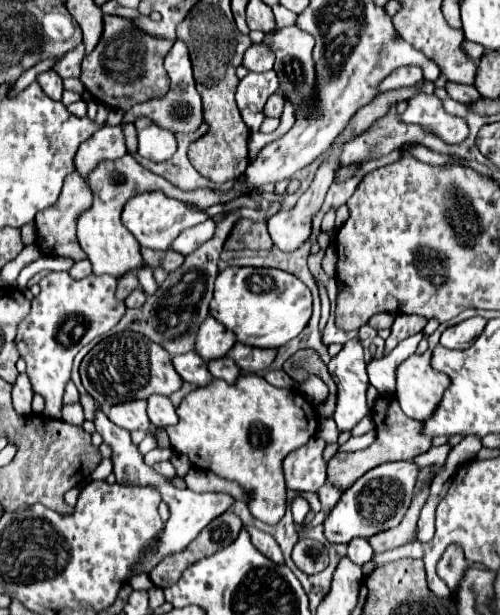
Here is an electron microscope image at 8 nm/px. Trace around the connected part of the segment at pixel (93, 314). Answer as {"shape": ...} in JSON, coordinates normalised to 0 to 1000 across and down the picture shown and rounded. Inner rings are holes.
{"shape":[[[100,442],[80,455],[80,478],[64,488],[60,511],[36,527],[32,566],[52,585],[64,634],[92,650],[88,676],[124,680],[124,641],[140,618],[148,579],[196,543],[228,533],[248,514],[248,504],[248,491],[232,485],[232,452],[224,449],[184,446],[164,455],[144,455],[136,442]]]}

